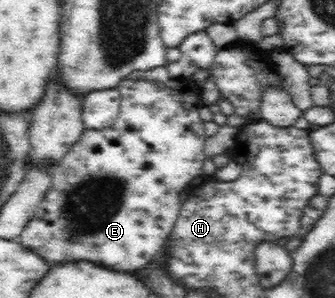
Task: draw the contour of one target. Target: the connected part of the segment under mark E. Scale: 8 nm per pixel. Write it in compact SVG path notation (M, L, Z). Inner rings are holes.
M184 78L167 81L152 81L142 79L128 79L121 81L116 89L121 95L121 106L119 117L107 128L101 130L91 130L85 128L80 139L72 144L71 150L59 161L58 165L51 169L52 185L44 194L44 199L40 201L39 206L35 209L31 220L26 224L22 233L16 238L20 245L26 250L32 250L32 253L40 255L49 263L58 264L66 263L69 260L91 260L92 263L104 263L104 267L114 268L116 271L136 271L144 265L149 265L156 257L156 253L162 251L167 244L174 224L180 215L182 199L180 193L191 189L191 181L198 176L204 176L202 164L206 159L203 154L204 141L206 141L204 121L200 118L200 108L204 106L201 96L200 87L194 81Z

